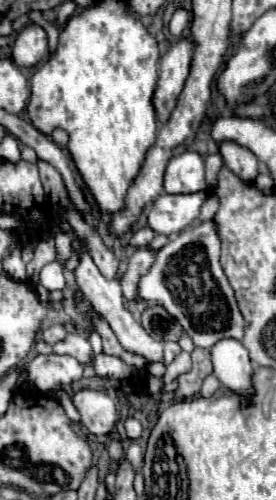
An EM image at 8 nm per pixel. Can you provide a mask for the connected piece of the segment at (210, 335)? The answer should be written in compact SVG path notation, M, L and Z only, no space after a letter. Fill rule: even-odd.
M212 220L170 236L168 244L156 252L156 260L148 274L138 280L138 296L146 302L162 304L200 348L212 348L224 338L242 340L244 320L220 266L220 240L216 238L216 226Z

